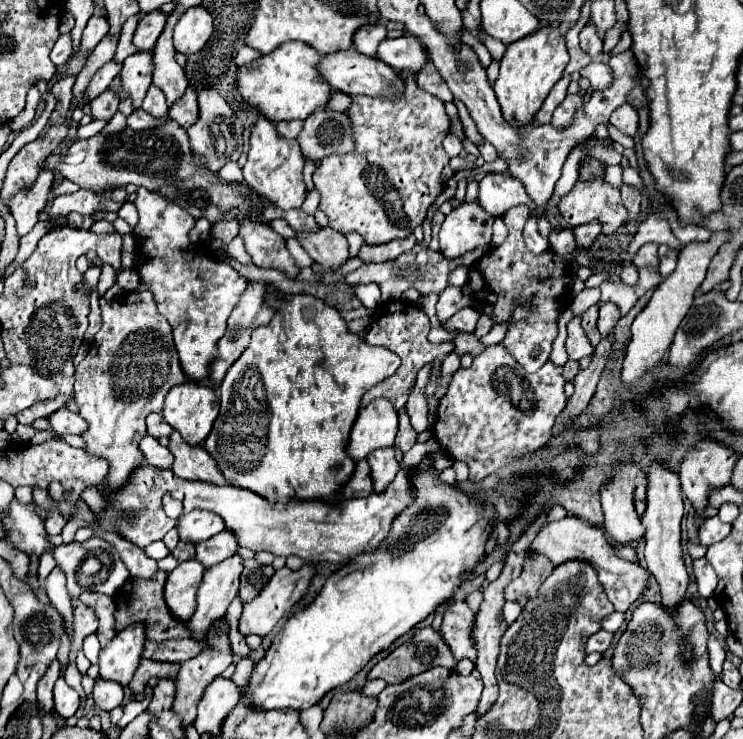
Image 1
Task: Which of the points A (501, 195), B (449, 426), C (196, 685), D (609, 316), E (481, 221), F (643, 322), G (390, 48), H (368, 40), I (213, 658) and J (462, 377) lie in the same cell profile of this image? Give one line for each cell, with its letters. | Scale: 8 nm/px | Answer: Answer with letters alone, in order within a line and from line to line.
A
B J
C I
D
E
F
G
H

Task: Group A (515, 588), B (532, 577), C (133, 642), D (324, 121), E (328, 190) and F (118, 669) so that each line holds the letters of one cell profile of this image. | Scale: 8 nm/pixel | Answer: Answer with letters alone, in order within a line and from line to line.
A B
C F
D
E

